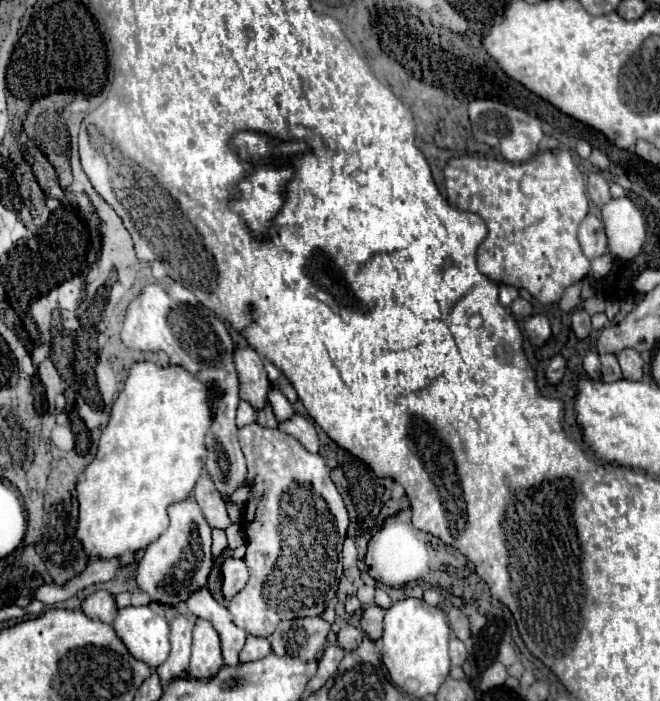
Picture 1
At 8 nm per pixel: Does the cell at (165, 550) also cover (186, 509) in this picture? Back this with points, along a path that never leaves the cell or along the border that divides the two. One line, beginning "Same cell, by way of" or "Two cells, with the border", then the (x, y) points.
Same cell, by way of (176, 529)

